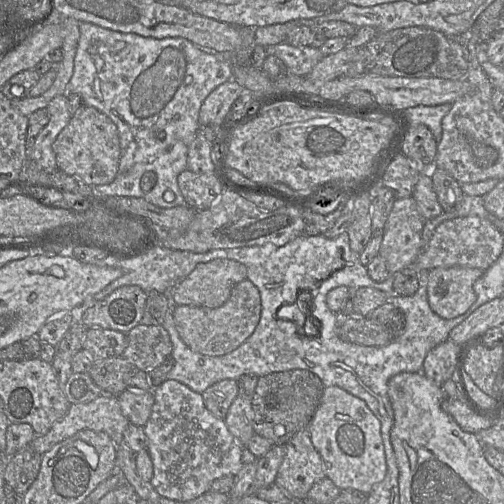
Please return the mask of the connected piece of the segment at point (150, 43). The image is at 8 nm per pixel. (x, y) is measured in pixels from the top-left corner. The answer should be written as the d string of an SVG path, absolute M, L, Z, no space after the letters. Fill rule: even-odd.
M79 22L79 31L80 37L74 59L74 71L71 80L67 84L65 94L75 93L80 95L85 105L92 106L109 117L117 127L120 143L120 160L116 178L110 184L92 186L93 192L103 196L143 198L149 203L161 208L173 208L176 206L186 205L186 201L179 189L177 179L181 172L187 170L188 149L189 145L198 135L199 113L204 100L218 86L232 79L231 56L219 56L214 52L208 52L208 50L198 47L184 38L155 39L152 37L143 37L134 33L121 33L118 31L109 30L88 22ZM161 131L166 133L166 138L163 141L157 138L157 134ZM150 171L157 175L157 182L149 192L144 192L141 189L140 180L145 172ZM167 190L171 190L174 193L174 201L166 202L164 200L163 196Z

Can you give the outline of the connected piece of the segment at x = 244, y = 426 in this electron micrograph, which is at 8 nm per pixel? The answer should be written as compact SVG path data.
M239 394L229 408L225 423L231 434L243 447L246 447L255 435L253 418L251 398Z

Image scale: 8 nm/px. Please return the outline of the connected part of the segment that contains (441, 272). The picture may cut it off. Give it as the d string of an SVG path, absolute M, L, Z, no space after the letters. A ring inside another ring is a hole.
M434 268L429 271L427 298L430 308L444 319L464 314L476 301L473 285L483 275L477 268Z

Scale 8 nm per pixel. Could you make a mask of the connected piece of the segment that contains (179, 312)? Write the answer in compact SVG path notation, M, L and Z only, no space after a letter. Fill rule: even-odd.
M248 279L235 285L229 299L218 308L177 305L173 317L184 343L193 351L207 356L222 356L239 347L256 329L261 316L258 288Z

